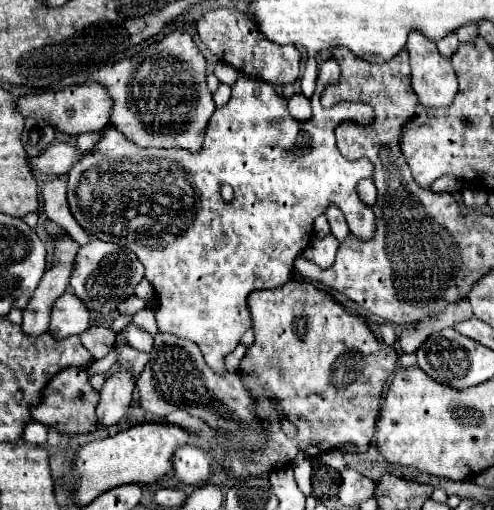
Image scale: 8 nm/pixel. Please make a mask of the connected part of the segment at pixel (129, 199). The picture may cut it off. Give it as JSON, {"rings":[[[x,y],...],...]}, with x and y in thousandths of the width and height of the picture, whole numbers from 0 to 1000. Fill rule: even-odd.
{"rings":[[[660,116],[648,124],[648,139],[644,139],[644,155],[640,155],[640,178],[636,186],[628,190],[632,198],[632,229],[619,233],[619,237],[603,237],[603,233],[591,233],[591,225],[583,222],[583,198],[559,182],[555,167],[530,159],[530,155],[514,155],[514,151],[502,151],[502,147],[486,147],[482,159],[470,167],[470,190],[457,206],[441,210],[417,253],[413,253],[413,288],[397,300],[385,300],[381,292],[316,292],[316,288],[279,288],[275,280],[259,276],[243,257],[235,257],[231,249],[215,249],[211,253],[211,269],[206,276],[178,300],[170,304],[170,312],[146,327],[146,335],[138,339],[138,402],[142,402],[142,414],[150,422],[150,429],[158,433],[158,441],[178,453],[186,465],[202,469],[202,473],[223,473],[223,476],[235,476],[235,480],[247,480],[247,484],[259,484],[263,492],[275,496],[279,512],[296,524],[296,547],[312,559],[316,567],[316,578],[320,578],[320,594],[324,602],[312,610],[316,614],[316,637],[320,637],[320,649],[324,653],[344,653],[344,657],[356,657],[356,661],[368,661],[368,665],[389,665],[413,704],[417,704],[417,716],[437,731],[437,735],[457,735],[457,716],[453,716],[453,700],[462,692],[470,692],[478,684],[478,676],[486,673],[486,661],[510,641],[510,622],[506,622],[506,606],[502,606],[502,578],[514,571],[514,567],[555,567],[555,563],[571,563],[583,547],[587,547],[587,527],[595,527],[595,508],[611,500],[615,484],[623,484],[628,476],[628,465],[632,465],[632,441],[636,441],[636,429],[656,418],[656,406],[664,398],[680,398],[692,406],[696,414],[696,425],[700,425],[700,437],[709,445],[709,453],[725,465],[725,469],[749,469],[753,465],[753,453],[759,453],[759,425],[753,406],[729,400],[729,390],[721,382],[721,359],[737,347],[753,347],[757,331],[753,331],[753,320],[749,316],[721,316],[721,320],[709,320],[709,316],[696,316],[684,300],[684,288],[676,284],[676,253],[688,237],[725,237],[725,241],[749,241],[757,233],[757,214],[745,206],[745,202],[717,202],[717,198],[688,198],[680,202],[672,214],[652,214],[648,210],[648,182],[652,175],[664,167],[664,163],[680,163],[688,155],[688,127],[680,124],[680,116]],[[449,359],[462,359],[470,363],[474,371],[474,394],[457,398],[449,386],[445,386],[445,363]]]}

